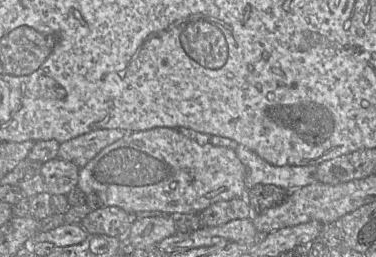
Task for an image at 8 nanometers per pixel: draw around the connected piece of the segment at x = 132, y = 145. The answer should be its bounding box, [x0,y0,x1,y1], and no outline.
[77,127,248,215]

